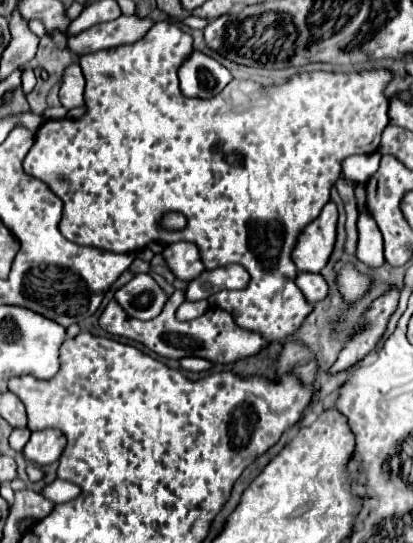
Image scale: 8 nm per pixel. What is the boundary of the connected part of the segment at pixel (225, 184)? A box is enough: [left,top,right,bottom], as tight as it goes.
[23,20,393,342]

